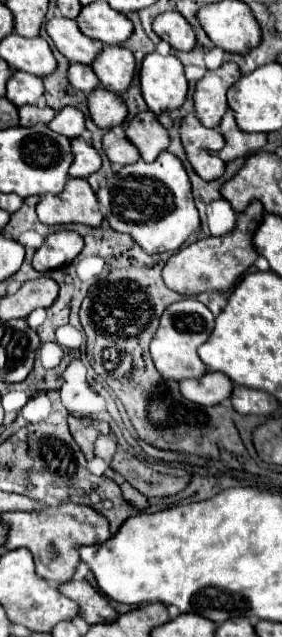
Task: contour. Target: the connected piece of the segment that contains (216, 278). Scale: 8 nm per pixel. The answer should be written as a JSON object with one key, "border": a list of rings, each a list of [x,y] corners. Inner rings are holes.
{"border":[[[256,199],[250,201],[250,205],[238,215],[236,219],[236,227],[222,235],[222,237],[206,237],[206,239],[198,239],[188,247],[182,247],[178,253],[174,253],[168,263],[162,269],[162,279],[166,283],[166,287],[170,287],[172,291],[192,297],[198,293],[204,293],[208,289],[218,289],[218,291],[228,291],[238,277],[250,267],[254,265],[254,261],[258,259],[258,253],[254,251],[252,245],[252,235],[258,229],[260,221],[264,215],[264,207],[262,203],[258,203]]]}

